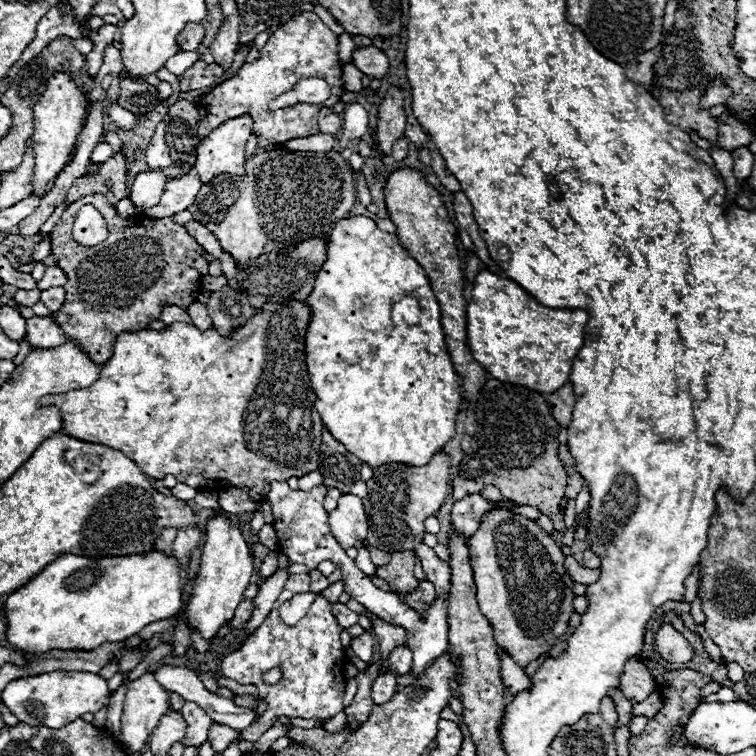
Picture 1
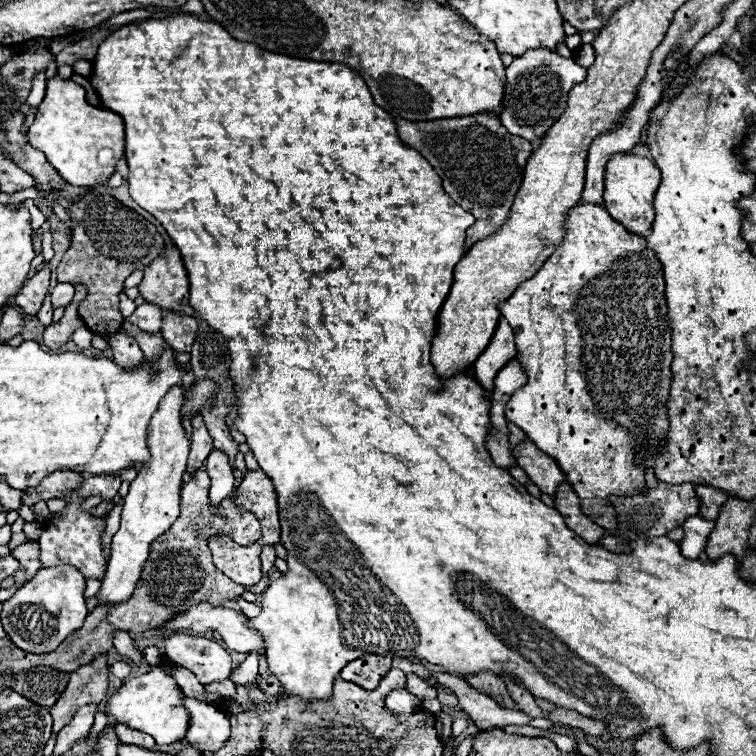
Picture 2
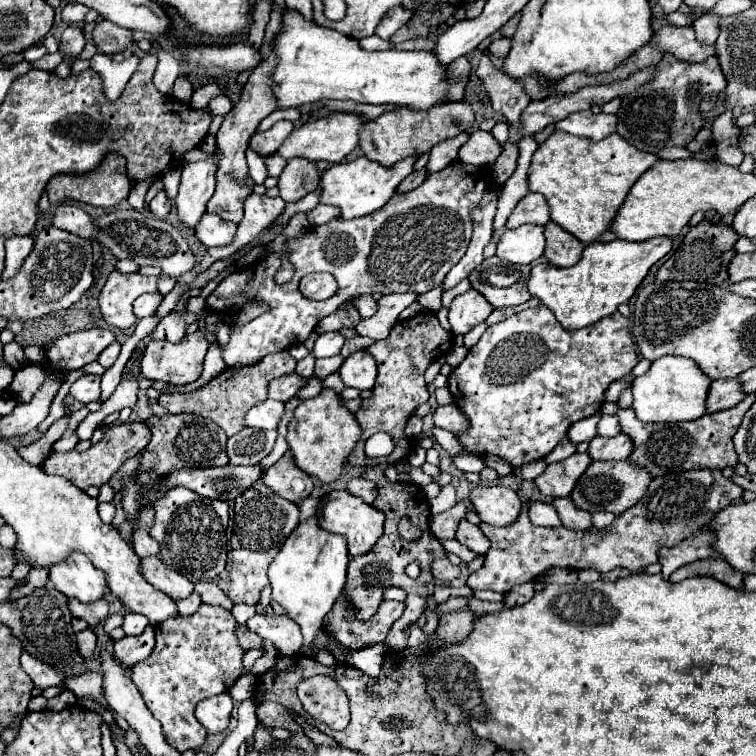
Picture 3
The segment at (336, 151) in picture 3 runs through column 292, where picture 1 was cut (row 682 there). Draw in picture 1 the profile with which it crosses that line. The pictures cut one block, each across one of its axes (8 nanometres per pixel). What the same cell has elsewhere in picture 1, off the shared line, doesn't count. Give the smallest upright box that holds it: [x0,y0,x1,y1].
[118,672,170,752]

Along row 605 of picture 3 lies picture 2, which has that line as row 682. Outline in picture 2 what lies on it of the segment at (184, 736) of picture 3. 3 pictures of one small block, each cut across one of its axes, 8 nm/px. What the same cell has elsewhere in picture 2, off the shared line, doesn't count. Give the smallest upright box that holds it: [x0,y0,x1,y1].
[162,634,232,684]

